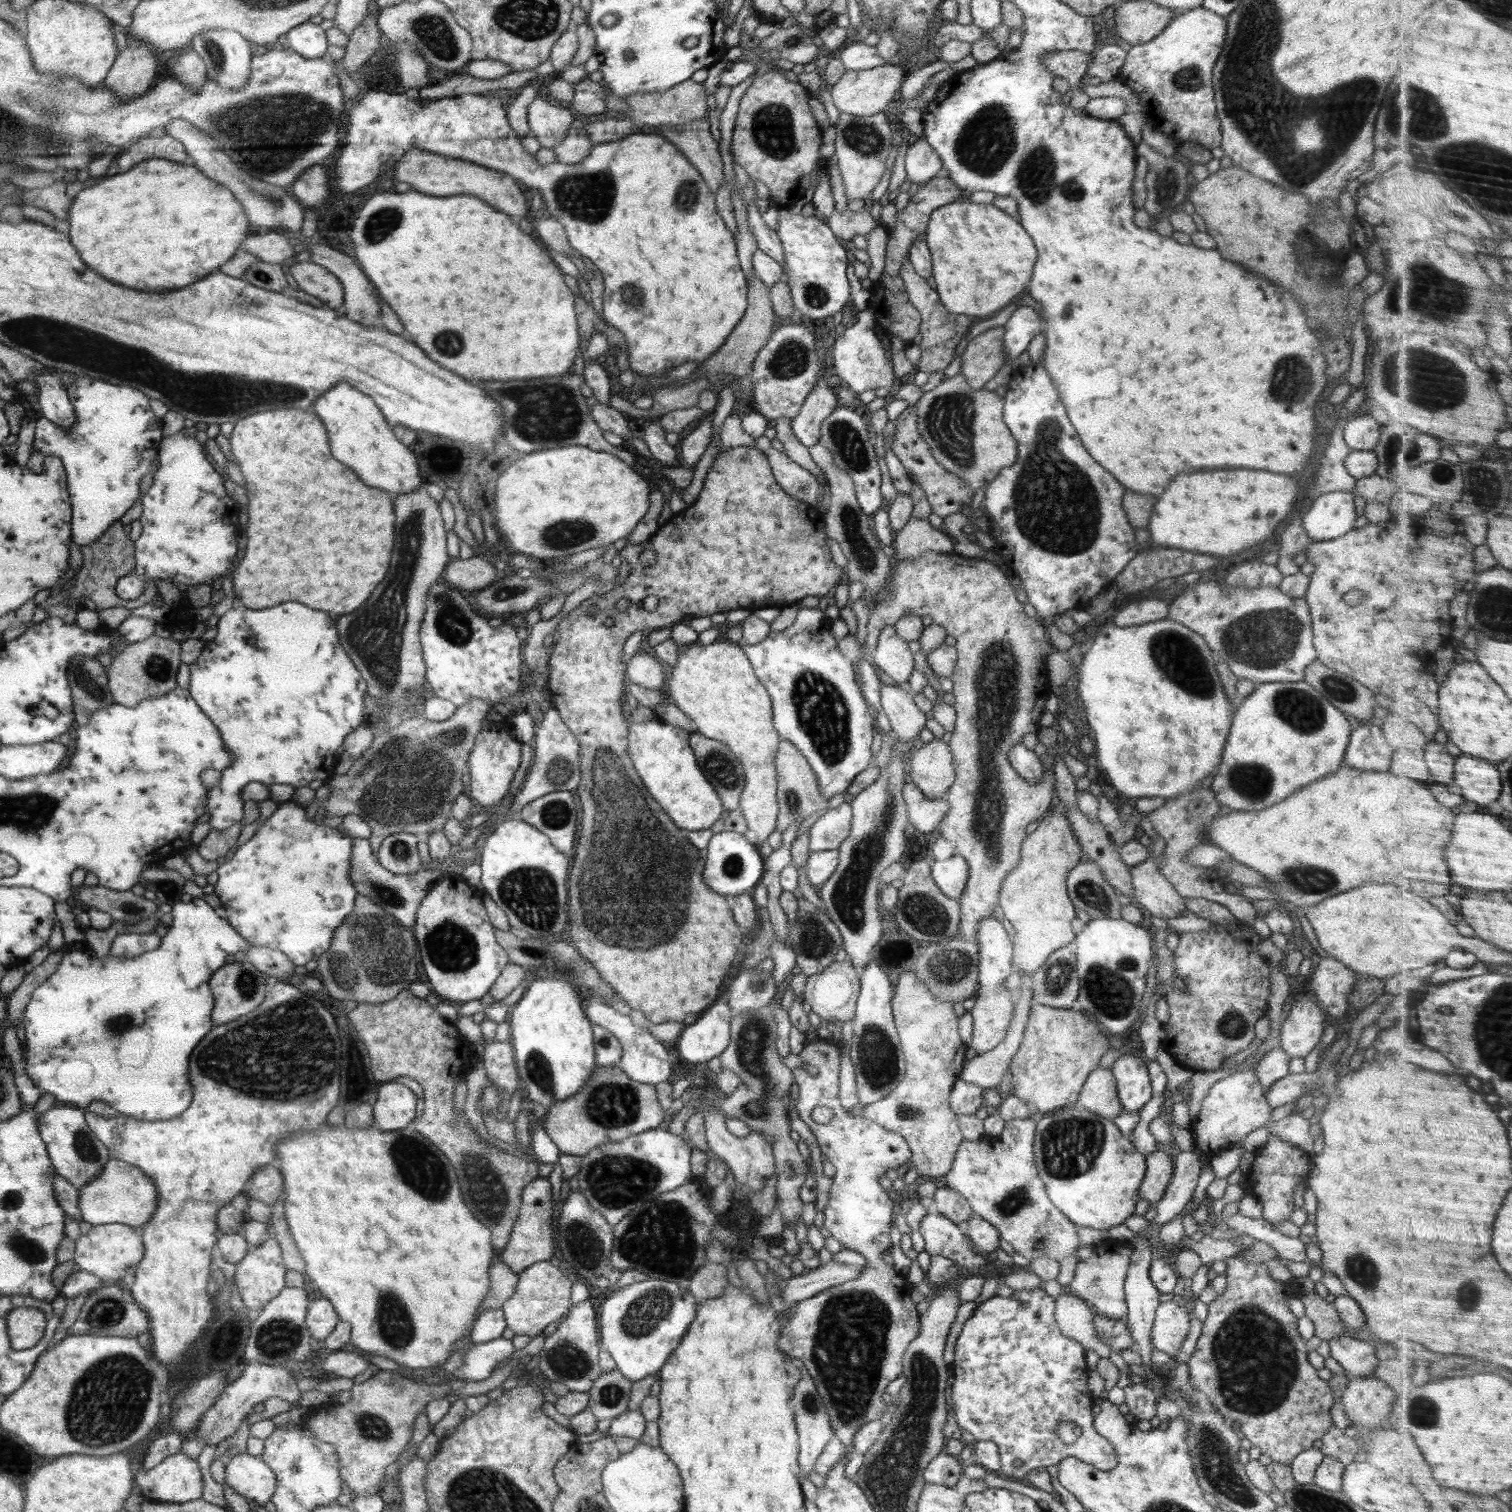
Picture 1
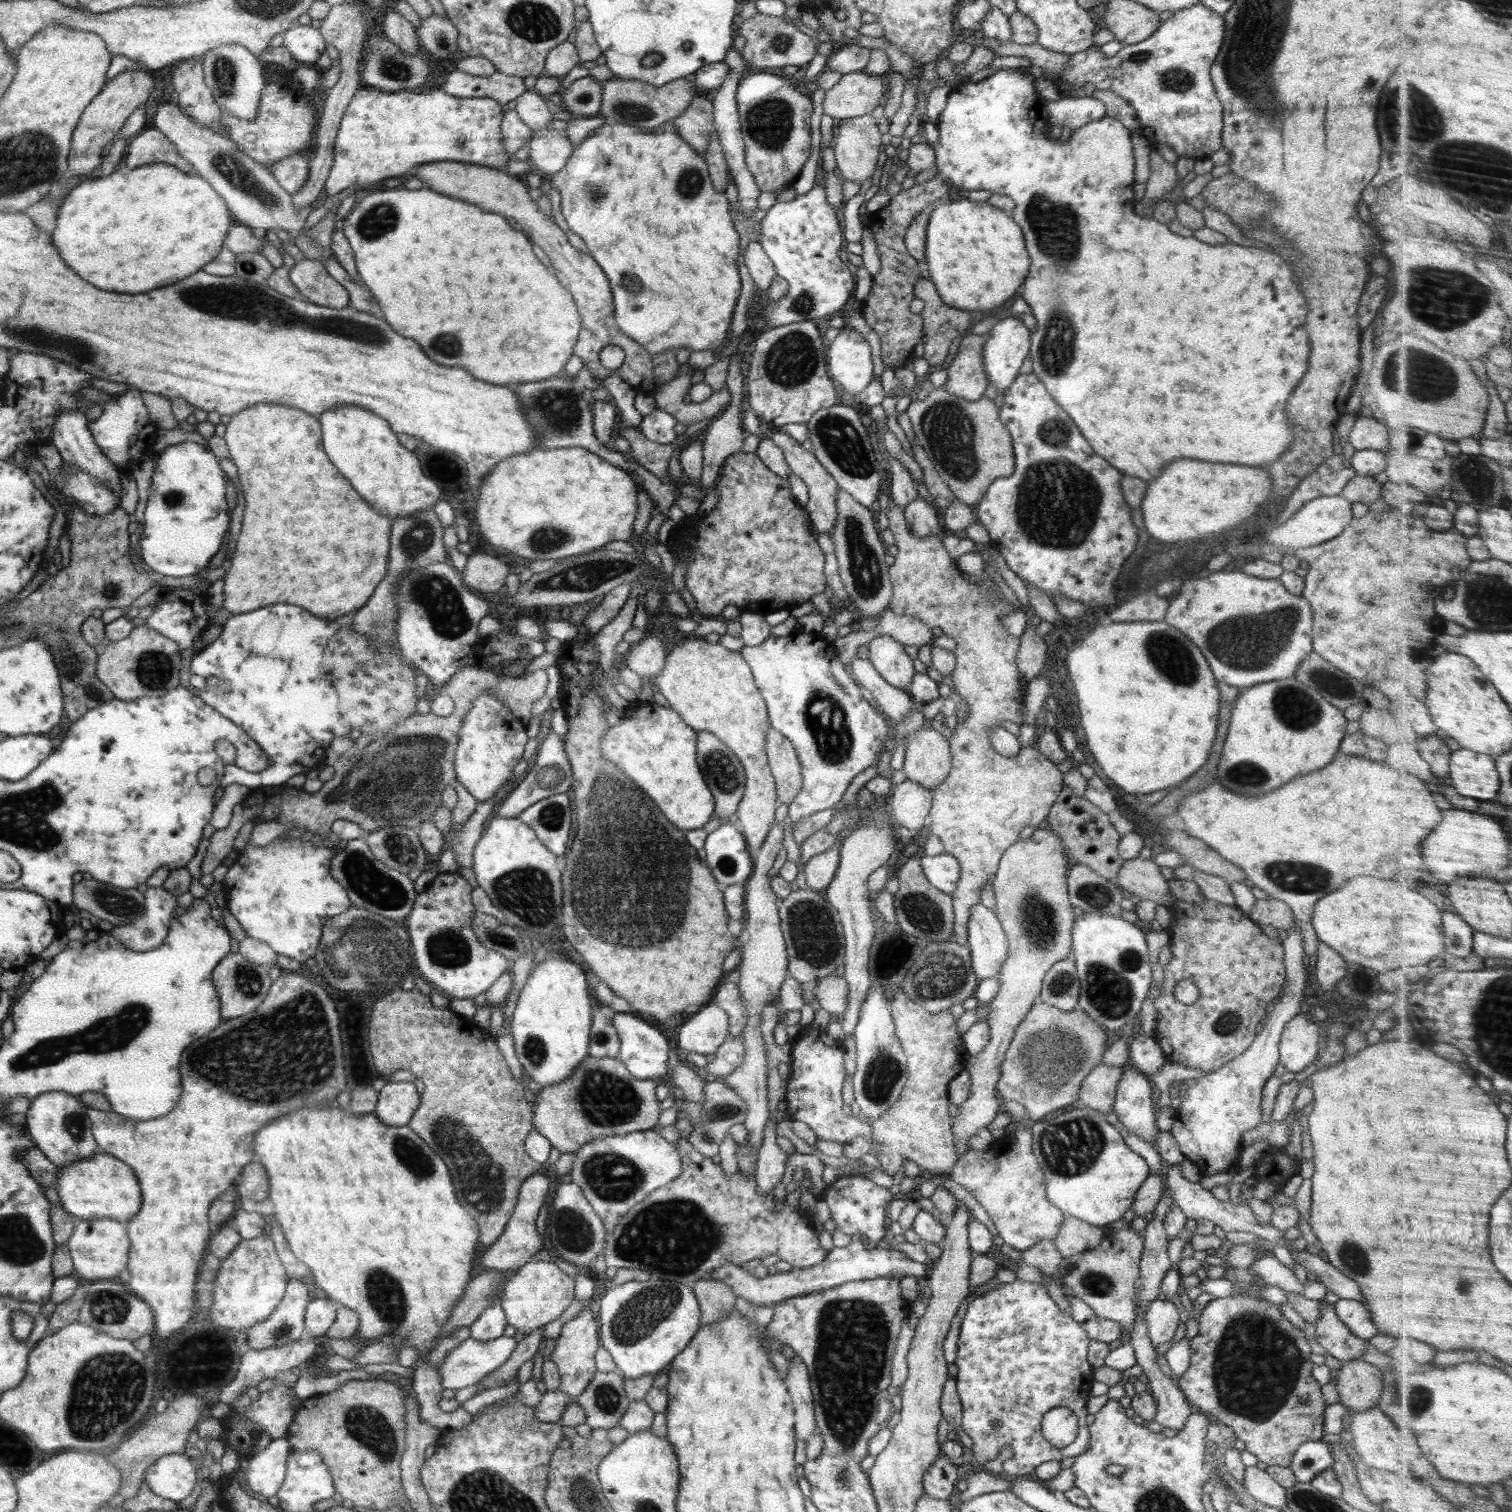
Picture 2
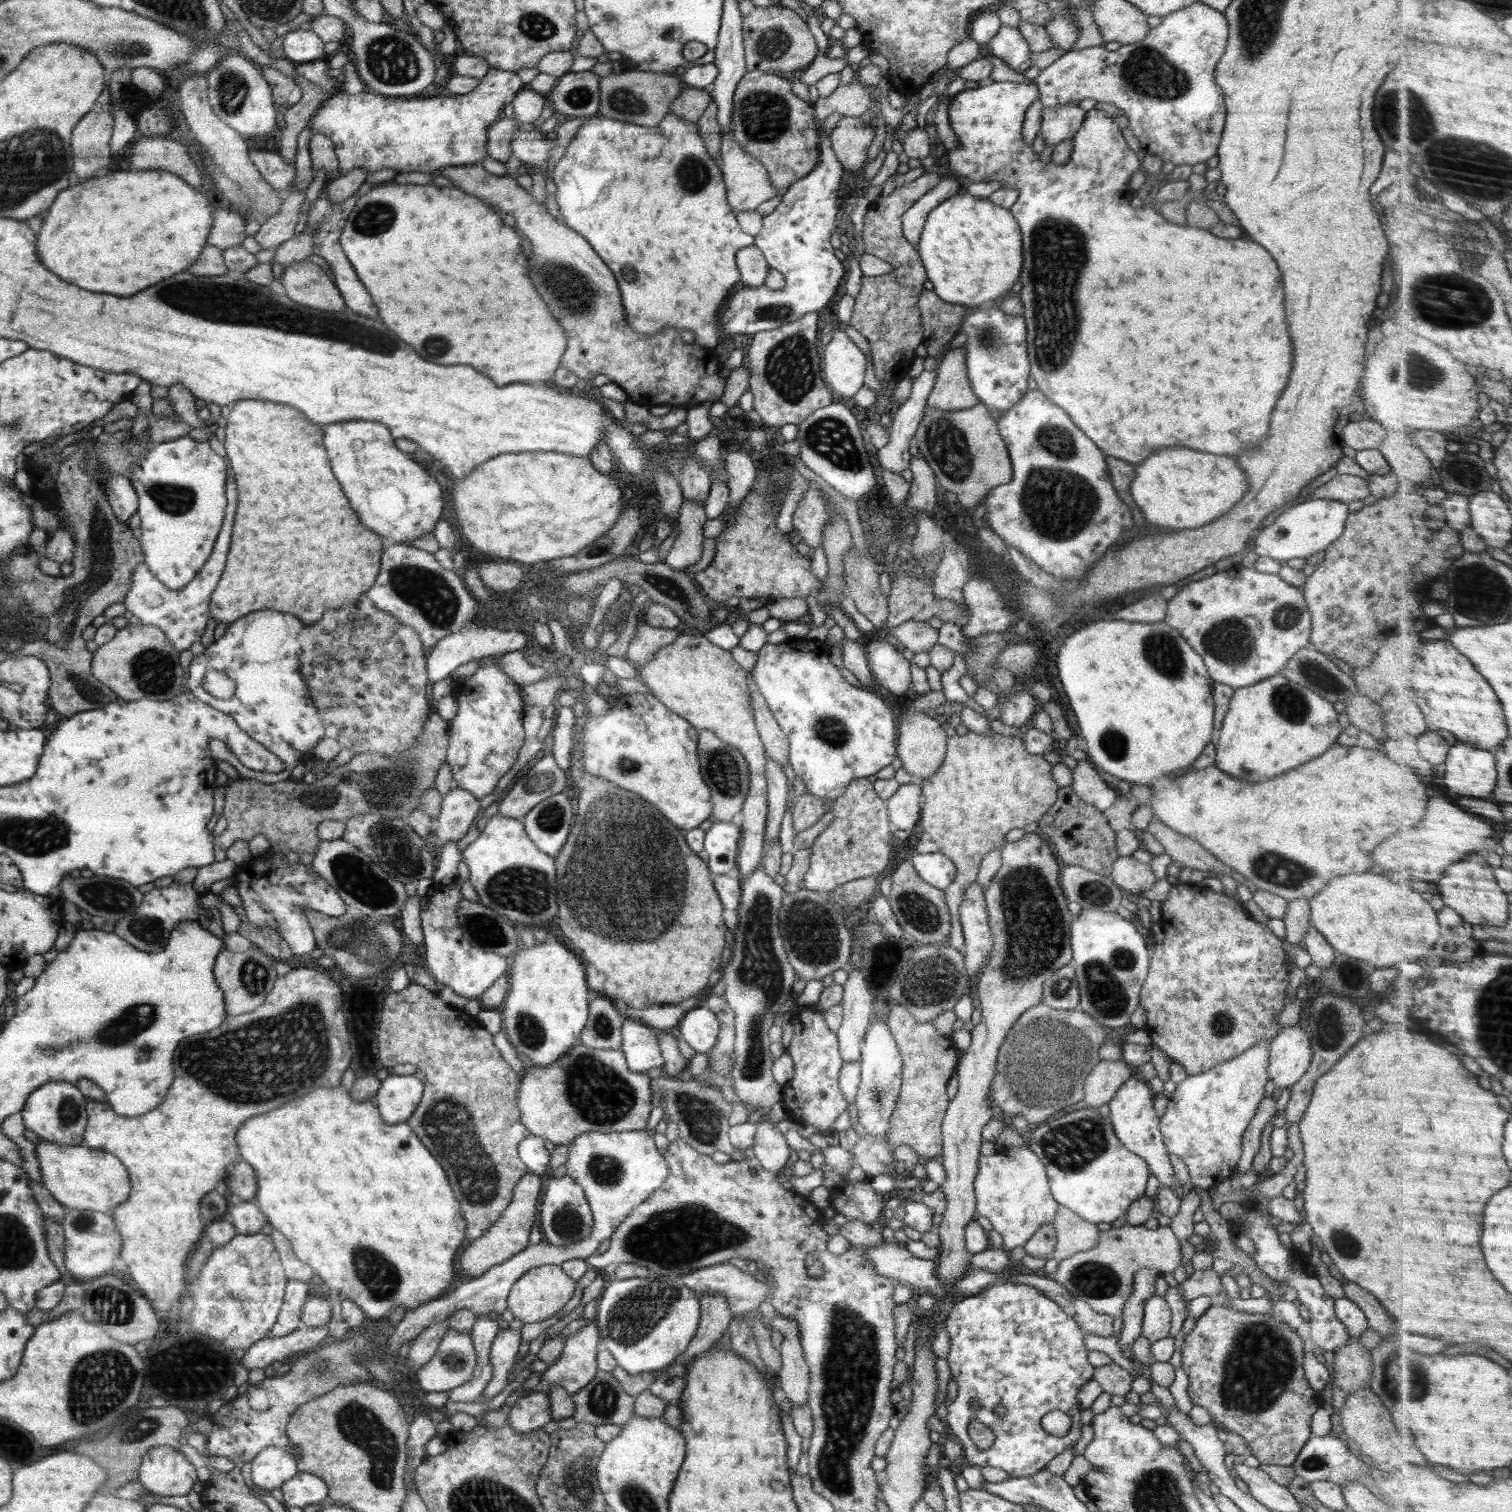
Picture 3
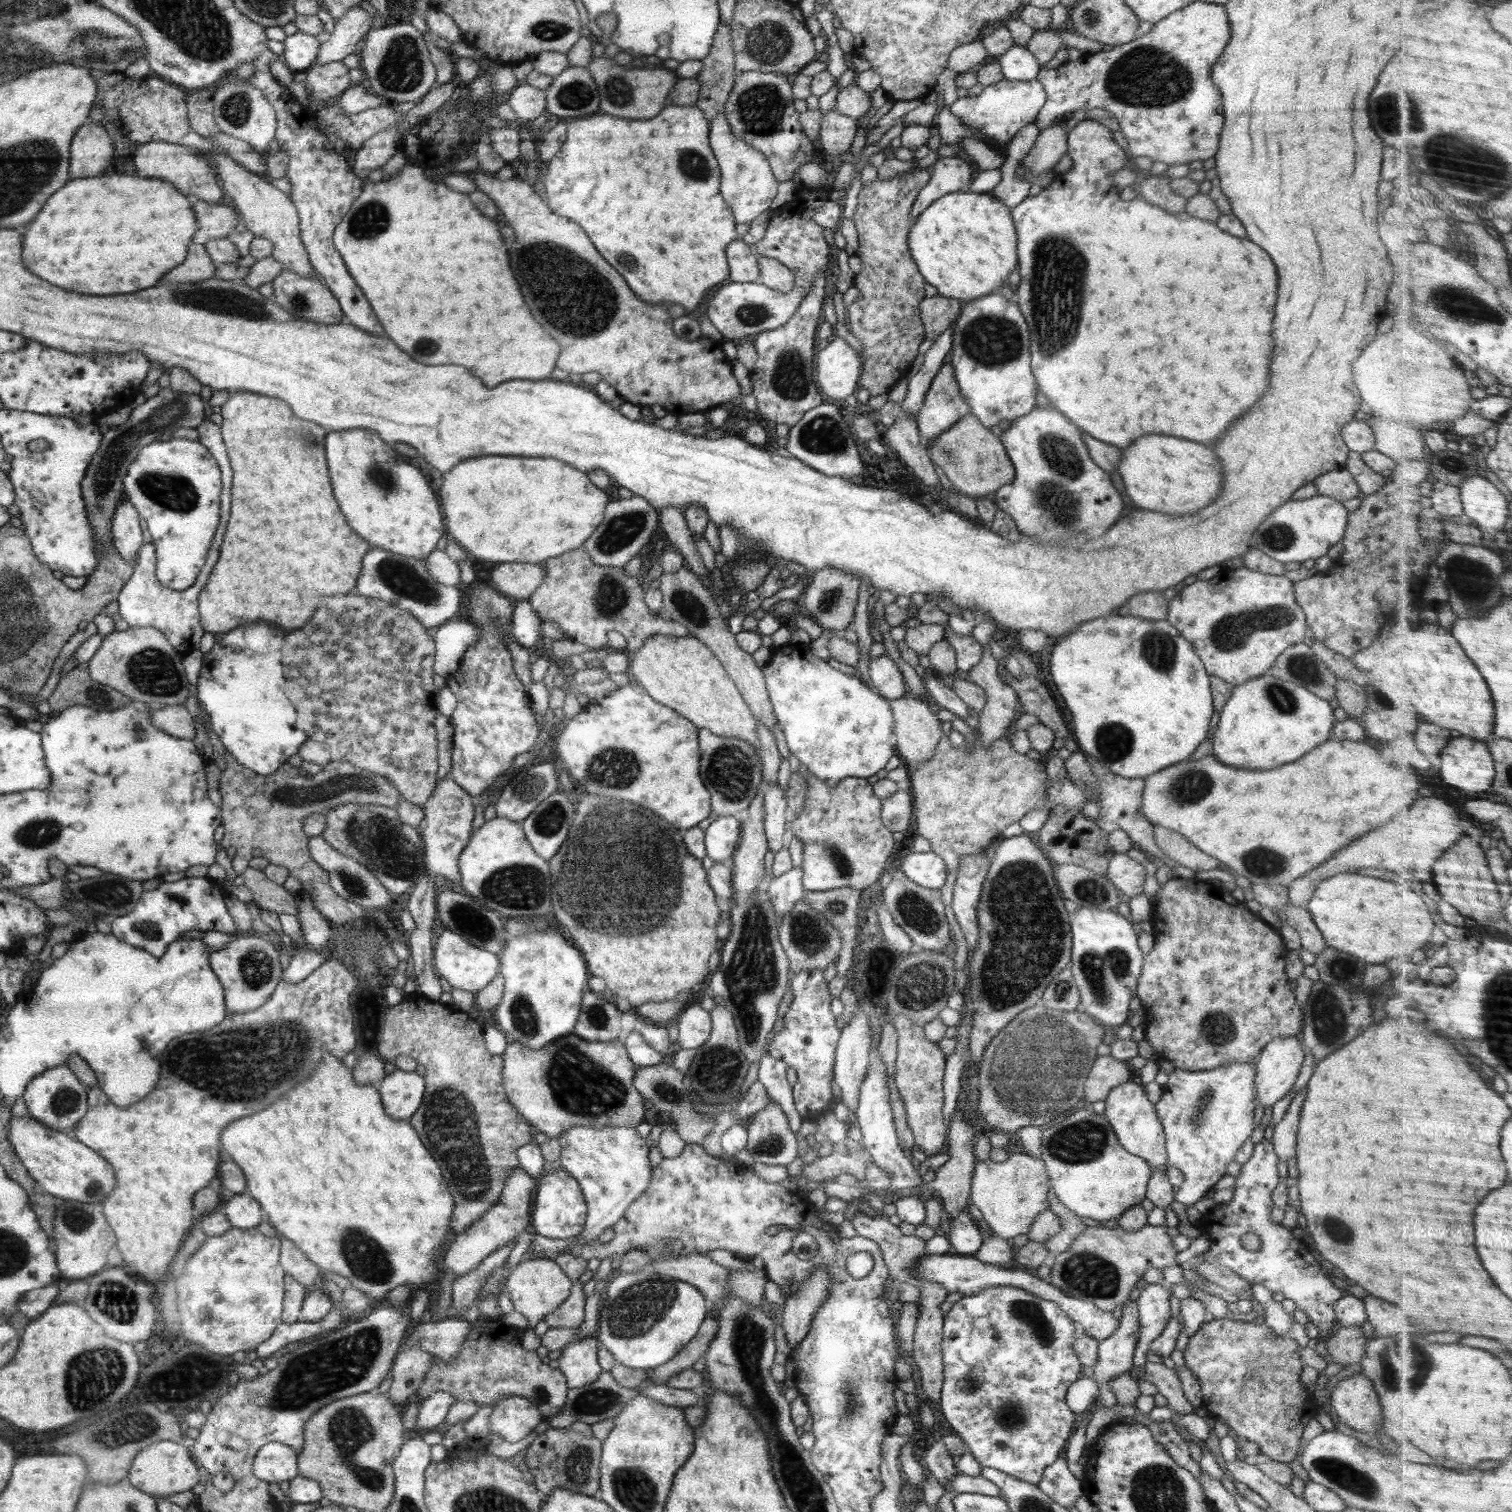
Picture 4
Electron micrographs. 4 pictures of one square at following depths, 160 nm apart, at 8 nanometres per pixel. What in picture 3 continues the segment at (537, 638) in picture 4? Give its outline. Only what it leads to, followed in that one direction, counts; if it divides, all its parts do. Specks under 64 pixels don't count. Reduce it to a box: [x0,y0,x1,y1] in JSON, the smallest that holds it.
[427,623,526,682]

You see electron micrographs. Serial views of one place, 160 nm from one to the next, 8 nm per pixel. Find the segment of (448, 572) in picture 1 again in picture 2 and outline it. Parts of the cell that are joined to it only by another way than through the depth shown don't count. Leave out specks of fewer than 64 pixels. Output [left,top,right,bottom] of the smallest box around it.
[460,552,511,593]

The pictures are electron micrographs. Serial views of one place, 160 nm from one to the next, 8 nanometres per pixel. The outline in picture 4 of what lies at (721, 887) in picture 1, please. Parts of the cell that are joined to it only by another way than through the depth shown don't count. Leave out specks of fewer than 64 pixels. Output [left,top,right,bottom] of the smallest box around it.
[705,816,740,863]

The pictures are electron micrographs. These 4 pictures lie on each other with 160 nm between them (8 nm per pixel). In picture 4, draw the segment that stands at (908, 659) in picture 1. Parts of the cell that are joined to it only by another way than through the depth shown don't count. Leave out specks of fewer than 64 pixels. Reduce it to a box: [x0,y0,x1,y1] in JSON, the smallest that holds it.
[869,653,906,700]

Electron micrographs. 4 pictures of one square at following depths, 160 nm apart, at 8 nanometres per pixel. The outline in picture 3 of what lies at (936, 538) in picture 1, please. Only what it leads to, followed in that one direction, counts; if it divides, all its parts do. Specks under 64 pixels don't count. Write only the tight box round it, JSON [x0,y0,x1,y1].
[906,454,936,514]

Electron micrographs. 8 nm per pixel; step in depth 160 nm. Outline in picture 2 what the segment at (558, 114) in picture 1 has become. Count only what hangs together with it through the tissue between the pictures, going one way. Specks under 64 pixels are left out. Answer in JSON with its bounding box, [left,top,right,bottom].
[515,89,552,133]

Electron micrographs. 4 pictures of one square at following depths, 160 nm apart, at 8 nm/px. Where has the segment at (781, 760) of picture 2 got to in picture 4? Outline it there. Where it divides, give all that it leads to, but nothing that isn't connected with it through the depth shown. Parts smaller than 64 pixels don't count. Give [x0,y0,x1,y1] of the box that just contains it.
[660,568,776,729]

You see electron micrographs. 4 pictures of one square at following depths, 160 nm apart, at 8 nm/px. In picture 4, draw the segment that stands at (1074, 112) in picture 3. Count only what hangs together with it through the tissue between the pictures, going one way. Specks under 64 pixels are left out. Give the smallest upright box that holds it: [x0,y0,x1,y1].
[1019,122,1067,177]

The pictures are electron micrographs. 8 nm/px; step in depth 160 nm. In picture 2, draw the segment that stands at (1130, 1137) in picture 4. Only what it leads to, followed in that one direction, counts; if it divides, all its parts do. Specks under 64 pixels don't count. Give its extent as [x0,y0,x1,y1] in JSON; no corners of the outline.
[1113,1065,1295,1251]

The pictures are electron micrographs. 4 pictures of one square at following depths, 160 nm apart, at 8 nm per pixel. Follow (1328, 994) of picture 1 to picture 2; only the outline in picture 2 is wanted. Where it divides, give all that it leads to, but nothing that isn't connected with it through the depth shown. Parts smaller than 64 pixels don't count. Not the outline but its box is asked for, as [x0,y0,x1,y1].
[1316,940,1346,991]

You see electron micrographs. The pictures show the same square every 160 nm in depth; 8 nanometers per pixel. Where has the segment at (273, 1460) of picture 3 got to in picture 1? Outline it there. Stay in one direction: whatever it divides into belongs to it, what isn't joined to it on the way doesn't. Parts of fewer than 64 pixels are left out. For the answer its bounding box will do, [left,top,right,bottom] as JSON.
[225,1453,276,1505]

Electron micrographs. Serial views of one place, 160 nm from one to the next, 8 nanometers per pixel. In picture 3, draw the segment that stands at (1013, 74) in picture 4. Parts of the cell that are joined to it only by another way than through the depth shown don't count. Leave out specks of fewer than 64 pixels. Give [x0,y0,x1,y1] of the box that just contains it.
[988,28,1040,79]

